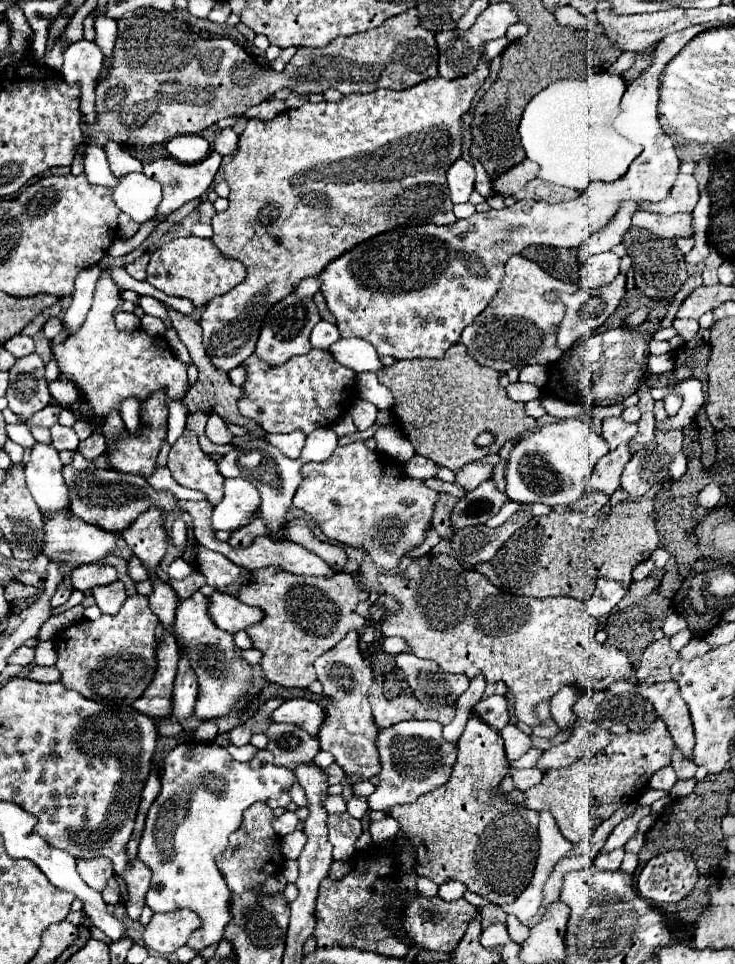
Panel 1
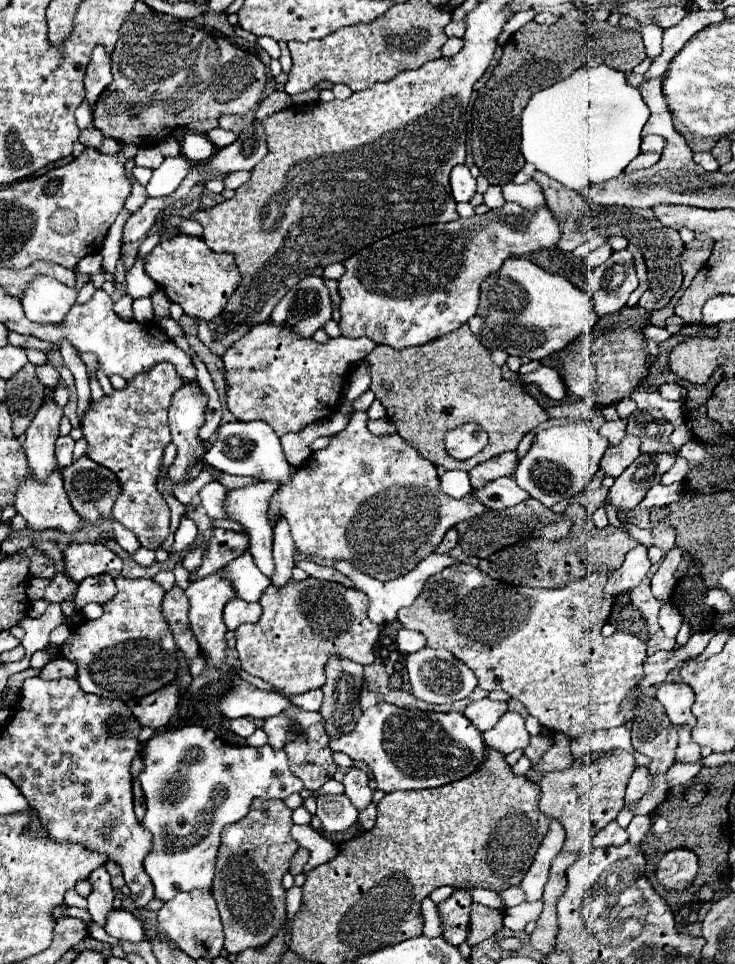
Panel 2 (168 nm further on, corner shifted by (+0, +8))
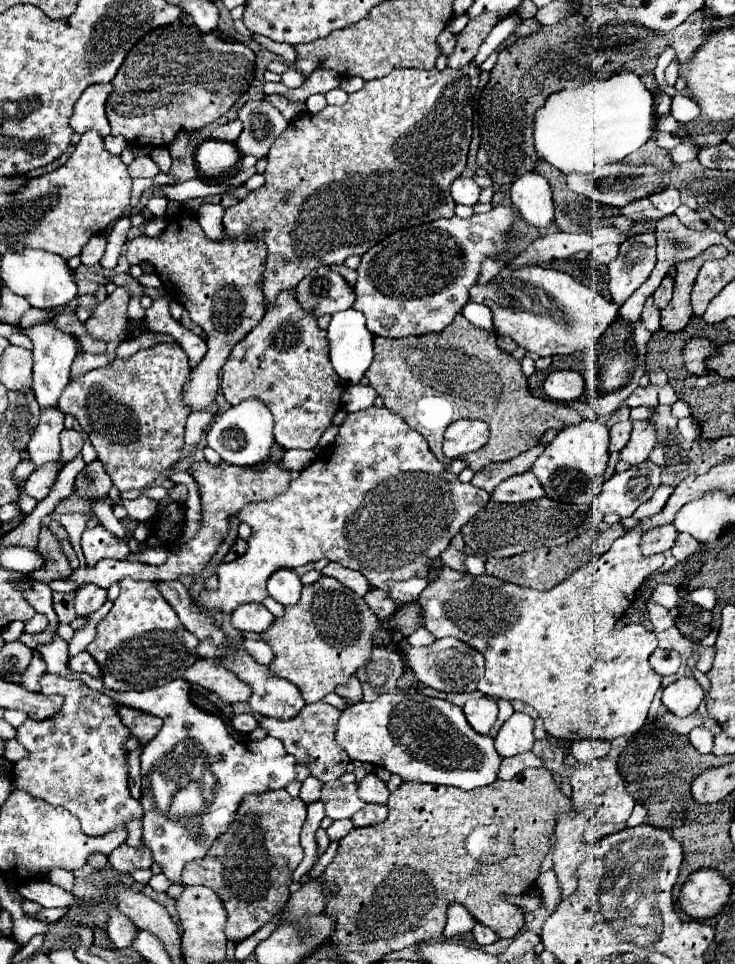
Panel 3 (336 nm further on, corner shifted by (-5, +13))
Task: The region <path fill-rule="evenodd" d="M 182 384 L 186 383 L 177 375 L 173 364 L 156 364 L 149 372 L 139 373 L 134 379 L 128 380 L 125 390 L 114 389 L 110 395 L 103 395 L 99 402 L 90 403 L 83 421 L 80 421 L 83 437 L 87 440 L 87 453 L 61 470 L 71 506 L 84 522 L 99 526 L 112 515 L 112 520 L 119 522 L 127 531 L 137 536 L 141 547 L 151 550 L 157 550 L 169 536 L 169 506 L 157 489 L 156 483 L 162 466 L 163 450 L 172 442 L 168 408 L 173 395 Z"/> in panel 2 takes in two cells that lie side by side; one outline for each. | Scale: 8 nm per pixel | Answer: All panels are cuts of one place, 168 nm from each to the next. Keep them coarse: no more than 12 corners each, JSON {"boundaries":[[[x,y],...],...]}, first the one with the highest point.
{"boundaries":[[[156,364],[90,403],[87,457],[122,492],[112,520],[157,550],[171,533],[156,483],[168,408],[186,384]],[[87,455],[61,474],[84,522],[108,521],[122,492],[109,468]]]}

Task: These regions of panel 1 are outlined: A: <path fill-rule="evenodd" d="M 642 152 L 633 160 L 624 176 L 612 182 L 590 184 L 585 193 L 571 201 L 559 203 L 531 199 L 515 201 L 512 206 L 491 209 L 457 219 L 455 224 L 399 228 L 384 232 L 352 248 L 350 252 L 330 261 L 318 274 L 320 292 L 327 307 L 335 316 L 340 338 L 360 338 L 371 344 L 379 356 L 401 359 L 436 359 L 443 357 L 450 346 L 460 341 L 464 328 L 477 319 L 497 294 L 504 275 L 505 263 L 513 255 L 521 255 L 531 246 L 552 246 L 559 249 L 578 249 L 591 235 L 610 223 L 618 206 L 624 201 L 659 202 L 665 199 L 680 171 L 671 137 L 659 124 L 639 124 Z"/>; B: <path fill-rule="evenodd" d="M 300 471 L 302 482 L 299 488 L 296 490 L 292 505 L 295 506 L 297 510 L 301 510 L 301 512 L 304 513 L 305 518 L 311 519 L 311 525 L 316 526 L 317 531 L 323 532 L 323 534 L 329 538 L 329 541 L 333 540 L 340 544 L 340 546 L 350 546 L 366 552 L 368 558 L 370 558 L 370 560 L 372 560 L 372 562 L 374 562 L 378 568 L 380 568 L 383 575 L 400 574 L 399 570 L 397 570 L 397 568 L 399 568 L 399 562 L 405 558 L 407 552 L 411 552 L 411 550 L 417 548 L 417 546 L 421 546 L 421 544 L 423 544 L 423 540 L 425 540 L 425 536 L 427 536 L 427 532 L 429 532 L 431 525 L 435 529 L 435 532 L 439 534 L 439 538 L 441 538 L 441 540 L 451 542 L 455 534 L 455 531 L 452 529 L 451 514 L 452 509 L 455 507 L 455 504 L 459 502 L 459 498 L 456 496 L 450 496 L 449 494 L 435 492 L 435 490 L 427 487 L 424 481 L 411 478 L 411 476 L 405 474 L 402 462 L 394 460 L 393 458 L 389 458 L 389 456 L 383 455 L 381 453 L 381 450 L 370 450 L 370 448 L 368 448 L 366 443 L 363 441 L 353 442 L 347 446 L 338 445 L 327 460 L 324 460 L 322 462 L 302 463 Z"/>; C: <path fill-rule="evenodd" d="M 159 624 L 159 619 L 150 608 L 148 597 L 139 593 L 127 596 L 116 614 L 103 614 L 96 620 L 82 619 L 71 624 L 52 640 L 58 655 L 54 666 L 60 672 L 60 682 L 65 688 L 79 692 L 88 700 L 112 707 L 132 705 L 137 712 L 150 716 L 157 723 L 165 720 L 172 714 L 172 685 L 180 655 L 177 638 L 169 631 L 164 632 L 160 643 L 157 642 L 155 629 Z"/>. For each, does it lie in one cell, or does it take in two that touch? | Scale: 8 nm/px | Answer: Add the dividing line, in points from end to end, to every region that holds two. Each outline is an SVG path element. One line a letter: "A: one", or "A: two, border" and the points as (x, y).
A: one
B: two, border (438, 493), (438, 500), (433, 509), (432, 524)
C: two, border (158, 643), (155, 648), (157, 665), (152, 680), (143, 690), (142, 694), (131, 704)

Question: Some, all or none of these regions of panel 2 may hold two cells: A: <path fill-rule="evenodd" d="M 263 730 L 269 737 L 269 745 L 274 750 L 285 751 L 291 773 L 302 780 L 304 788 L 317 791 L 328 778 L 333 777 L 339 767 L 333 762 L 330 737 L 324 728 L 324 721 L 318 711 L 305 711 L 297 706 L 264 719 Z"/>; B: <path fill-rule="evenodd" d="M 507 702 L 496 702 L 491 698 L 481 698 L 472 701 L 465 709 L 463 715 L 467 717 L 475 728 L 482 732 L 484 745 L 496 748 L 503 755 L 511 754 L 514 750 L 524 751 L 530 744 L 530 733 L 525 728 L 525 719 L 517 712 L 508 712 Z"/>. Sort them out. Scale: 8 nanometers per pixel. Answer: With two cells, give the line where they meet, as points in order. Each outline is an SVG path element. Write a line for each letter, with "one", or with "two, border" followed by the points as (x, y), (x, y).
A: two, border (321, 721), (310, 726), (297, 738), (281, 748)
B: two, border (507, 711), (489, 729), (482, 733)

